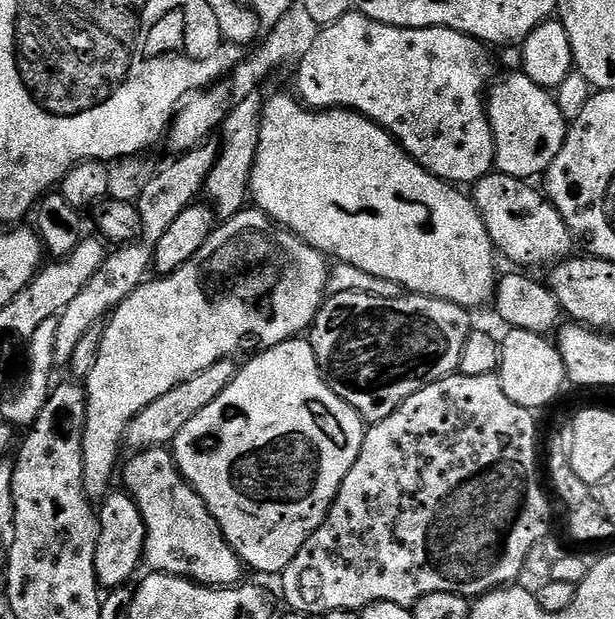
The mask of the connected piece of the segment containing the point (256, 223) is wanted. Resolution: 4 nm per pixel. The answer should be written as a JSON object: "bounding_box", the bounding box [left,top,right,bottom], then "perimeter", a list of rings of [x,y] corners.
{"bounding_box":[83,209,331,501],"perimeter":[[[246,209],[240,211],[235,217],[224,220],[209,236],[203,249],[199,249],[199,253],[195,253],[195,257],[191,257],[191,261],[187,261],[169,275],[150,278],[142,283],[139,289],[135,289],[135,293],[131,293],[131,297],[127,297],[127,301],[120,303],[117,310],[108,316],[107,322],[104,324],[95,369],[89,371],[83,383],[87,401],[87,421],[83,429],[83,481],[85,482],[85,492],[88,493],[90,500],[100,501],[110,494],[109,482],[112,481],[113,474],[117,471],[117,462],[121,459],[121,447],[123,451],[127,429],[134,417],[143,413],[143,409],[147,409],[147,405],[151,405],[151,401],[159,401],[159,397],[163,397],[163,393],[175,389],[175,385],[179,385],[199,373],[211,369],[211,365],[215,365],[220,359],[236,356],[236,351],[240,347],[247,346],[248,343],[253,346],[253,349],[264,349],[308,332],[312,328],[315,317],[321,312],[322,303],[327,298],[330,270],[331,267],[326,256],[316,251],[311,245],[304,243],[298,235],[293,235],[284,227],[277,226],[262,211]]]}

